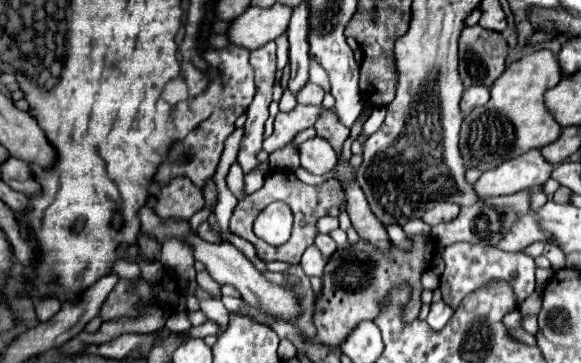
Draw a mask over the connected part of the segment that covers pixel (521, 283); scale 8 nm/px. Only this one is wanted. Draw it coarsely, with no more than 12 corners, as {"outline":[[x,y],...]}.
{"outline":[[496,246],[444,248],[442,300],[504,280],[518,306],[534,292],[536,264]]}

